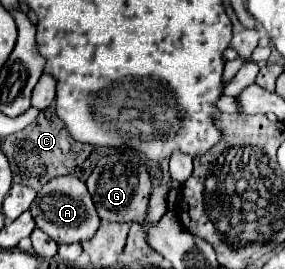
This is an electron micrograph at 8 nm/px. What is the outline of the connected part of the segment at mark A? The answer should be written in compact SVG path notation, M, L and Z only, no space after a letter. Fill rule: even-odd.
M63 175L47 185L37 193L35 203L31 205L31 215L41 231L45 231L57 243L81 243L95 235L101 225L101 219L95 211L93 199L85 187L85 183L73 175Z

